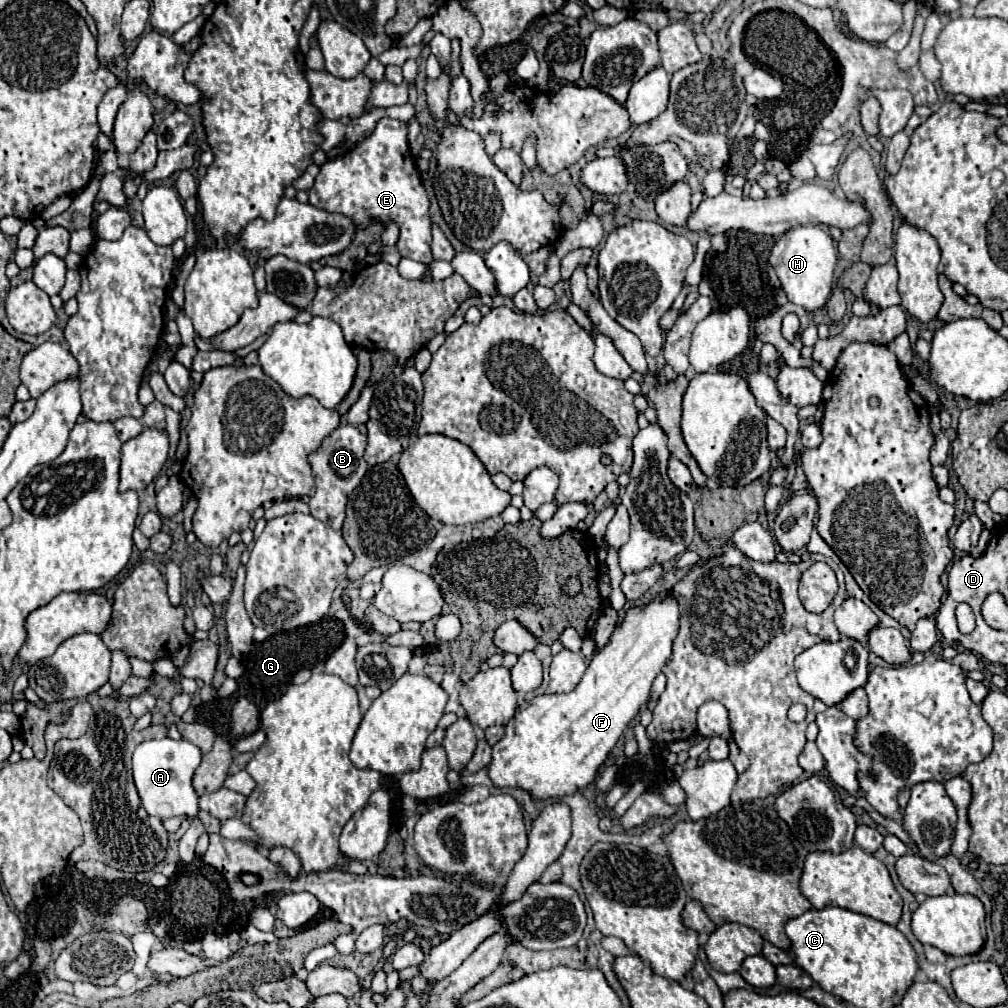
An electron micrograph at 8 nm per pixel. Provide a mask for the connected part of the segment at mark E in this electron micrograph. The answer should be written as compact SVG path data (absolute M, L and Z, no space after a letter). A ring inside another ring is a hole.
M383 118L377 122L373 134L365 138L359 146L349 150L343 156L337 156L327 160L321 166L319 176L315 178L315 186L309 192L309 204L315 208L321 208L325 212L339 212L343 216L349 216L353 220L355 228L363 230L371 222L377 222L381 226L387 226L389 222L395 222L399 226L399 240L397 248L403 258L411 258L417 262L429 264L433 260L431 256L431 220L429 220L429 198L425 194L425 188L421 184L419 170L415 166L415 160L409 152L407 144L407 124L391 118Z

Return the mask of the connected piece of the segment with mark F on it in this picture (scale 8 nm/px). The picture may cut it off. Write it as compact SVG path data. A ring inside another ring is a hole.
M667 594L665 598L653 600L653 602L645 604L645 606L631 606L631 608L625 612L623 620L617 624L617 628L613 630L607 646L603 646L603 648L593 656L593 660L591 660L589 666L587 666L585 676L581 678L581 682L575 686L573 692L569 692L569 694L543 694L543 696L535 696L531 702L527 702L525 706L521 706L521 708L515 712L515 716L505 724L505 736L493 746L493 758L491 758L489 766L487 766L487 774L489 774L491 782L493 782L493 786L497 786L497 788L521 788L521 790L529 792L533 800L547 800L547 798L571 796L571 794L577 792L579 788L589 786L589 784L595 780L595 776L597 776L599 768L603 766L603 762L607 760L609 752L615 748L615 744L617 744L619 736L623 734L623 730L627 728L627 724L639 714L639 708L649 702L651 684L653 684L655 676L661 674L663 666L669 662L669 656L671 656L671 652L673 652L671 646L673 646L673 640L675 640L677 632L679 632L679 604L677 604L677 598L675 598L673 594Z

